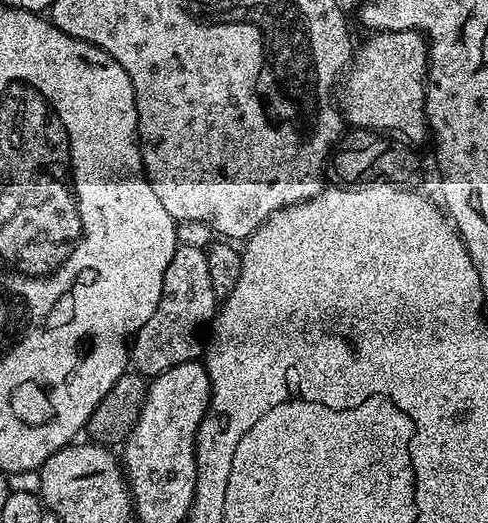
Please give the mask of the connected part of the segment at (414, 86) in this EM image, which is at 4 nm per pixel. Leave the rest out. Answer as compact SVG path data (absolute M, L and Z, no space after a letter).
M417 29L378 31L370 35L362 50L353 54L352 64L340 85L340 112L343 118L359 129L391 129L410 141L422 141L425 137L427 140L427 64L428 42Z

